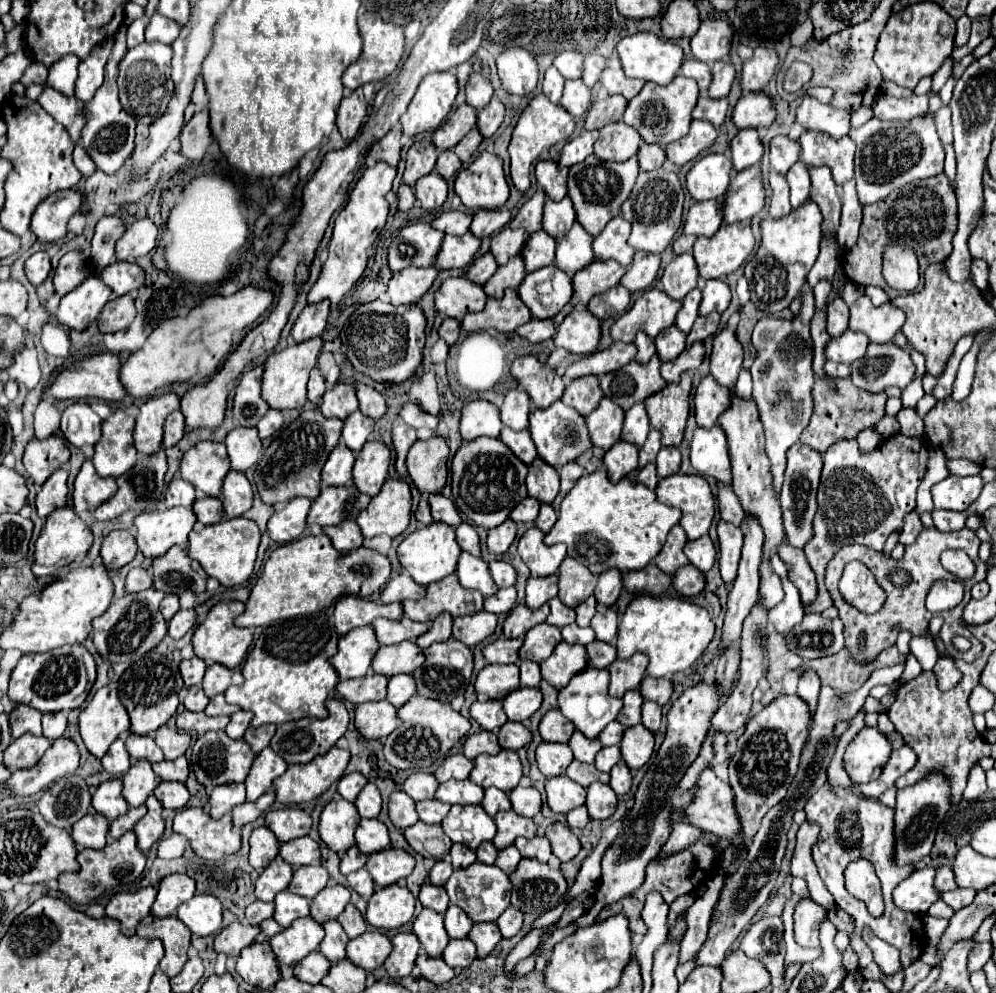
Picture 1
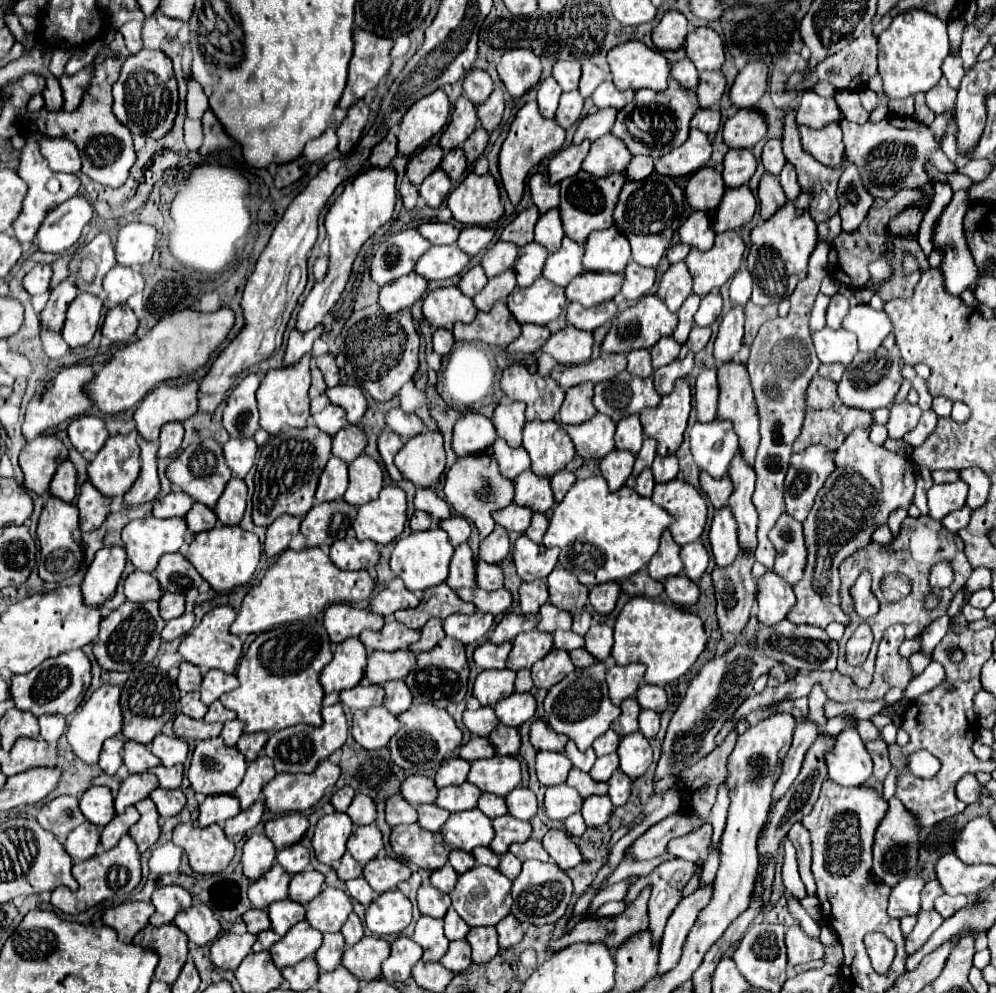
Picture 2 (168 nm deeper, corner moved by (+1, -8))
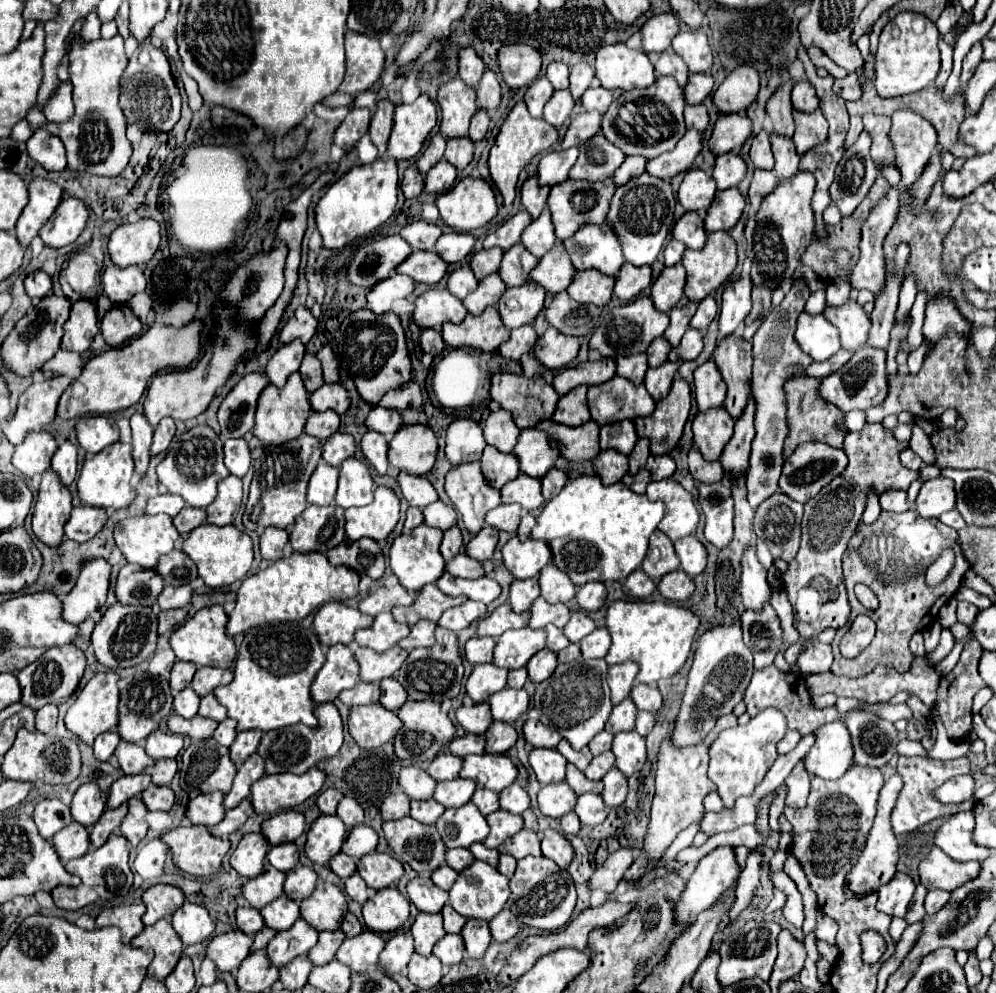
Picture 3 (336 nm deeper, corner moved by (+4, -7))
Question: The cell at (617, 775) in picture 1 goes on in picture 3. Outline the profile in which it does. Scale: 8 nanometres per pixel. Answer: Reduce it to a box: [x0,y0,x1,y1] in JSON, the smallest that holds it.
[602,767,628,807]

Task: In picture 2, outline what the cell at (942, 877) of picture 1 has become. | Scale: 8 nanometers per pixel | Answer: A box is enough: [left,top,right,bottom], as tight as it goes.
[921,880,943,910]

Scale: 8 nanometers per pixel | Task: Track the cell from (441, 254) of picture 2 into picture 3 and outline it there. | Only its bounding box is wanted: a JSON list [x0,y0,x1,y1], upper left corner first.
[396,251,448,285]

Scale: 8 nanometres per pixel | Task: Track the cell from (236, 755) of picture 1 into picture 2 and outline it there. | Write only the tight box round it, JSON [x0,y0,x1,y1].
[189,738,247,794]

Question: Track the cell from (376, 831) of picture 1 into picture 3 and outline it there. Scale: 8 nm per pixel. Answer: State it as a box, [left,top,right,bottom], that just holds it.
[342,825,378,861]

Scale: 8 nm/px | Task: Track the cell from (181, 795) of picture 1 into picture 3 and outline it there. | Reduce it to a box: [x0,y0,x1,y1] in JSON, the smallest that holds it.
[140,785,174,811]

